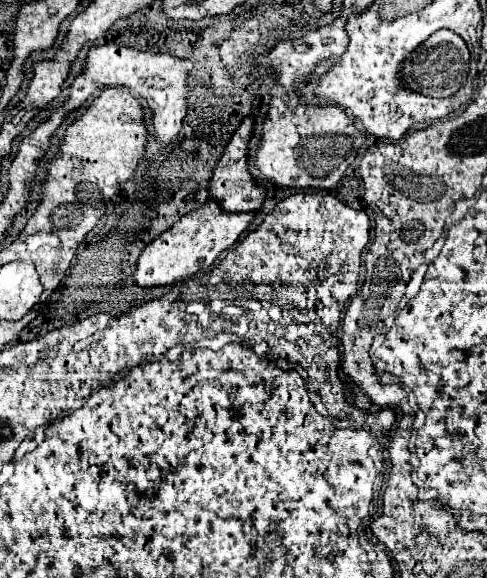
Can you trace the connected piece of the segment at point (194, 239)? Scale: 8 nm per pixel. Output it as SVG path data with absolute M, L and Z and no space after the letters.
M208 201L200 209L186 213L180 221L176 221L168 231L160 233L152 243L144 247L140 253L136 267L134 267L134 281L136 285L148 289L148 287L164 287L178 281L184 281L192 275L196 275L200 269L210 267L214 259L232 247L240 233L246 231L250 225L254 213L226 213L220 211L220 207L214 201Z

